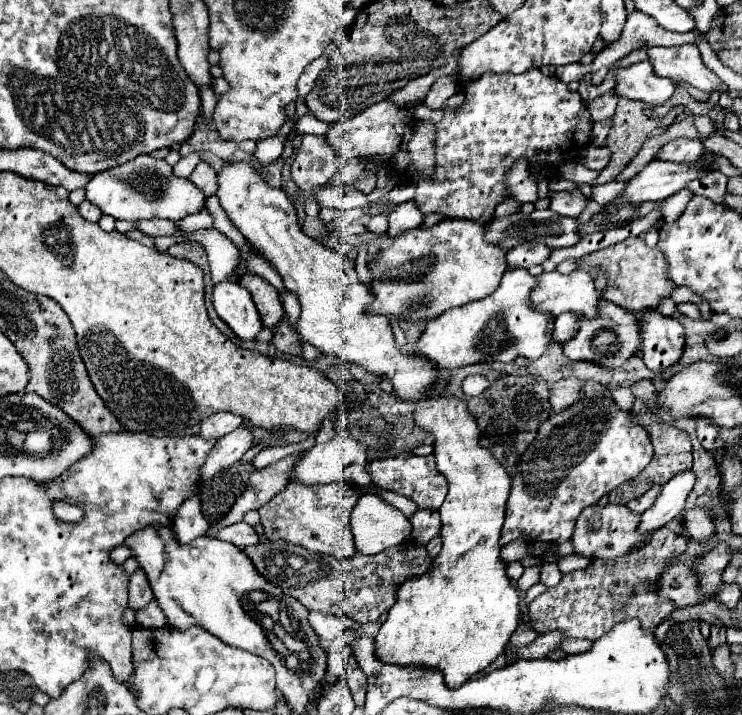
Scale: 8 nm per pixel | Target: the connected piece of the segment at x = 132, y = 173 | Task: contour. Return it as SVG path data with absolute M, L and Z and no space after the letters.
M141 154L125 166L117 166L107 172L97 172L85 186L87 200L95 202L103 214L115 220L141 220L163 218L179 222L181 218L201 212L205 208L205 194L187 178L177 178L165 160Z

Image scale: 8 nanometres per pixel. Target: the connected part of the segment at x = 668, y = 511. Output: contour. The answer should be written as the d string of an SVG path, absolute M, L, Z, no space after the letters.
M693 470L679 472L667 484L663 484L655 504L645 514L641 514L641 530L653 532L657 528L665 526L675 516L679 516L681 510L685 508L685 500L689 496L689 492L693 490L693 486L695 486Z

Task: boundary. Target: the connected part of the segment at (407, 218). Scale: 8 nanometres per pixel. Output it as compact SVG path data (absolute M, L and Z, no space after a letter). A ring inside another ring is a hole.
M413 200L403 202L403 204L397 206L397 210L393 210L389 214L387 234L395 236L395 234L401 234L405 230L413 230L413 228L421 226L421 222L423 222L423 214L417 210L415 202Z

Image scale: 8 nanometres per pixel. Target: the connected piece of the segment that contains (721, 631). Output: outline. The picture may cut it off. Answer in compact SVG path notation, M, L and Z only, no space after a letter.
M711 624L711 638L709 638L709 646L711 650L719 644L725 644L725 626L721 624Z

